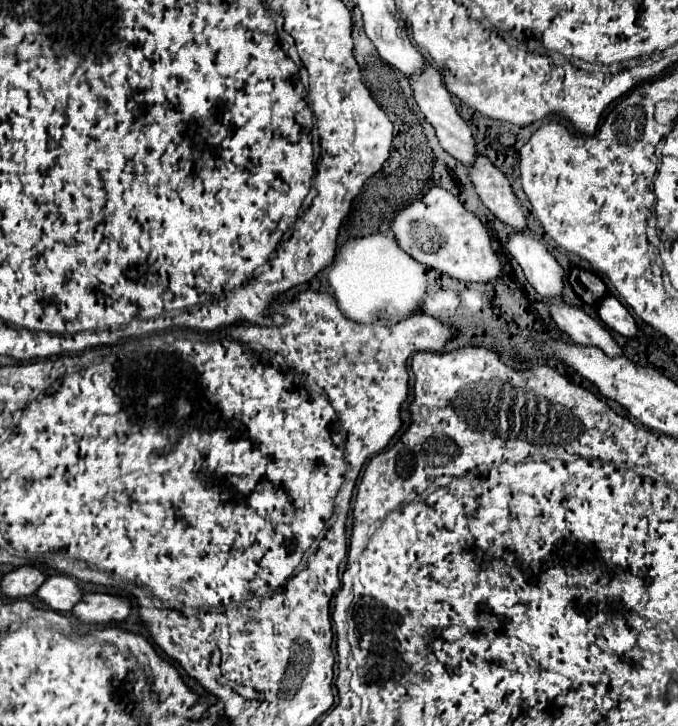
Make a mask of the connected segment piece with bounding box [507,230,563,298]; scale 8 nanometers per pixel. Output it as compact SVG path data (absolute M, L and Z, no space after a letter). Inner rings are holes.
M513 232L507 240L507 252L523 268L527 282L543 298L557 298L563 292L563 268L547 248L525 232Z

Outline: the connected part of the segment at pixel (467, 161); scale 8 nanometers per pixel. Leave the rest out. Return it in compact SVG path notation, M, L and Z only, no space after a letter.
M423 66L421 72L415 72L409 76L409 82L411 82L411 90L413 90L413 96L415 96L415 102L417 106L421 108L423 116L427 118L427 122L435 128L437 132L437 138L439 138L439 144L445 152L449 152L453 158L457 158L461 164L465 166L471 166L473 160L475 160L475 140L473 140L473 132L471 128L467 126L467 122L457 114L453 102L451 102L451 94L447 92L445 84L441 82L441 74L437 68L433 66Z

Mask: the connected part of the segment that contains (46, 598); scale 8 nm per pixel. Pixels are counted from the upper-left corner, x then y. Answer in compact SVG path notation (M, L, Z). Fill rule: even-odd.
M55 574L51 578L47 578L39 590L35 592L35 598L41 600L47 608L65 614L73 608L73 604L77 604L81 600L81 588L79 584L63 574Z

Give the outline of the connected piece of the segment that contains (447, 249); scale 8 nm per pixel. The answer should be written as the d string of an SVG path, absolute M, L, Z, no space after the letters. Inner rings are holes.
M431 188L421 200L415 200L399 210L391 222L391 232L401 250L417 262L437 268L451 278L465 282L491 282L503 274L503 266L491 248L487 228L443 188Z

